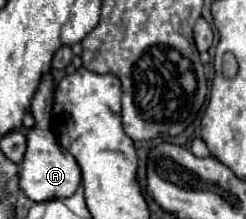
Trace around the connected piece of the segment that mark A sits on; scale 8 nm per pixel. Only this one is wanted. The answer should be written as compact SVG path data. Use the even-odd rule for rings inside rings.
M46 75L38 87L38 93L32 101L32 115L36 119L34 129L30 129L26 133L28 139L28 149L22 161L22 169L20 169L20 189L26 193L26 197L30 201L50 201L50 199L64 199L74 195L74 191L78 189L80 181L82 181L82 173L80 167L76 163L76 159L58 143L58 139L54 137L52 129L50 129L50 115L52 111L52 99L54 99L54 85L52 85L52 77Z

